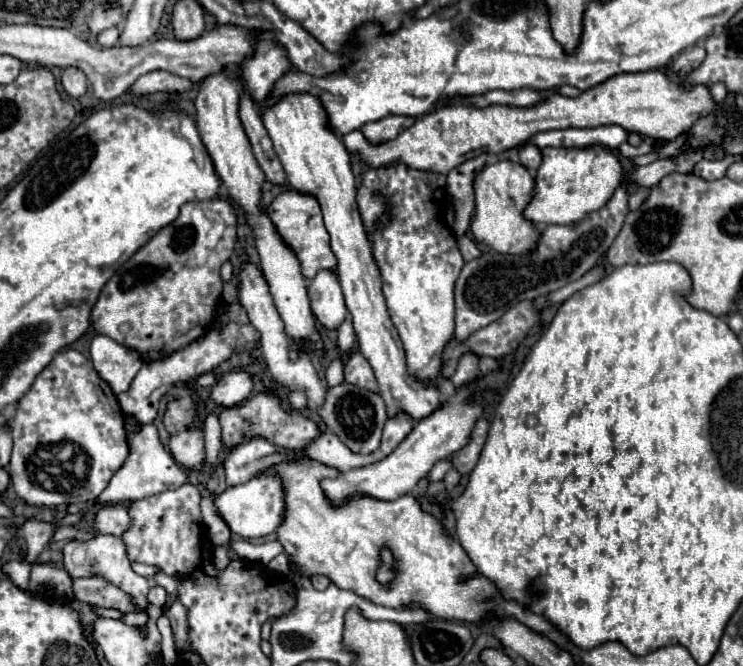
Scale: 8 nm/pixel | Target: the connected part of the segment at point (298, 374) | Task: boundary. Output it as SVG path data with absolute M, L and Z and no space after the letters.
M243 261L241 265L241 271L239 271L239 303L245 307L247 315L249 315L249 321L255 325L255 329L261 333L261 351L263 351L263 357L265 357L265 363L273 375L273 379L289 389L301 389L307 393L307 399L309 399L309 407L319 407L323 403L323 393L325 393L325 387L323 387L323 381L317 373L317 369L313 367L311 363L311 357L309 355L299 355L297 361L291 361L287 351L289 349L297 349L285 335L285 329L283 329L283 321L273 305L273 299L271 299L271 293L269 293L269 287L267 287L267 281L263 279L261 271L257 269L257 265L253 265L251 261Z

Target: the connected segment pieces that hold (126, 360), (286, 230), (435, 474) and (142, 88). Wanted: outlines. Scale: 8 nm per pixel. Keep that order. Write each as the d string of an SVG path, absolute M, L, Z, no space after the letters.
M97 335L91 341L91 361L115 395L123 393L141 369L139 353L115 343L107 335Z
M287 189L273 199L273 203L267 207L267 215L275 223L283 241L287 241L287 245L297 253L303 267L303 275L307 279L313 279L323 269L329 269L329 271L337 269L337 257L329 247L329 233L323 225L321 205L319 201L315 201L315 197L295 189Z
M447 459L439 461L439 463L431 469L431 473L429 473L429 481L439 481L439 479L443 479L443 477L445 477L445 473L447 473L451 467L453 467L451 459L449 459L449 461L447 461Z
M151 71L145 73L143 77L139 77L131 87L129 93L135 93L135 97L145 97L157 91L165 91L165 93L185 93L193 87L191 81L177 77L173 73L167 71Z

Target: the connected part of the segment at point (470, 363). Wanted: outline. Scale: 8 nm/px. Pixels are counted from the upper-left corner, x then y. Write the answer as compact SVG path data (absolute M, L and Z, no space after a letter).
M463 353L461 359L459 359L459 367L455 371L455 375L451 377L453 385L459 387L459 385L465 385L467 381L473 381L475 375L477 375L477 363L479 363L479 357L475 353Z

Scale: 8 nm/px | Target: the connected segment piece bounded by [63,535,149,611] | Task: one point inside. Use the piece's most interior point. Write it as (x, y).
(105, 556)

